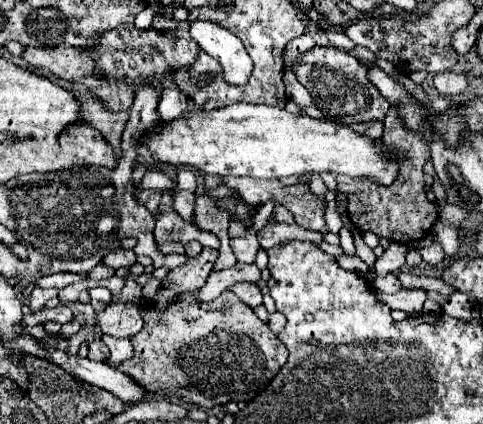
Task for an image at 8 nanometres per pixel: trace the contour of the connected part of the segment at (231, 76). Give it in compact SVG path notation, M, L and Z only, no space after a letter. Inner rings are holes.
M197 20L189 24L189 34L201 42L201 48L207 54L213 54L213 58L219 60L223 66L223 78L229 80L229 84L247 84L253 62L251 56L247 56L243 42L231 30L225 30L215 22Z

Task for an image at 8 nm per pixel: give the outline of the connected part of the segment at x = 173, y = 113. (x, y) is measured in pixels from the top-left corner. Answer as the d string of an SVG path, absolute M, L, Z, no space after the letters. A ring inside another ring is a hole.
M165 88L159 98L159 116L163 122L175 120L187 108L187 96L177 88Z

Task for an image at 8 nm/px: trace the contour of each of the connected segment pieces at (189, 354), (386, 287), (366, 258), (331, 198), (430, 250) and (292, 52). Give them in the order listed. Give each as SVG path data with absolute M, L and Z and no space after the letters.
M229 290L217 296L213 302L197 302L191 294L179 294L175 302L167 308L163 318L153 310L153 306L145 306L145 326L143 330L131 338L135 356L121 364L121 372L135 378L141 386L151 392L163 392L171 396L179 396L187 402L193 402L201 408L223 406L227 402L249 402L261 390L269 386L273 376L287 362L287 348L279 340L275 332L267 326L267 322L259 320L251 308L245 308Z
M387 274L383 278L375 276L375 288L381 290L381 292L385 292L385 294L393 294L393 292L401 290L401 282L397 280L395 274Z
M351 226L351 232L353 232L353 236L355 236L355 248L357 248L357 256L365 262L365 264L369 264L371 266L371 262L375 262L375 254L373 254L373 250L361 240L361 232L355 228L355 226Z
M327 190L325 197L327 200L327 209L325 212L327 229L331 233L339 234L343 227L343 222L336 208L336 194L333 191Z
M433 242L431 246L427 246L427 248L419 250L419 252L421 252L423 260L429 262L429 264L441 264L443 258L445 258L445 252L443 252L443 248L441 248L439 242Z
M303 34L286 45L285 54L288 60L295 60L295 58L298 58L301 53L310 50L315 45L316 43L310 35Z

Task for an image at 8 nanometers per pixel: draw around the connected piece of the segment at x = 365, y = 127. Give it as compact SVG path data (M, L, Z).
M367 122L367 124L355 124L355 126L351 126L351 128L355 128L357 132L361 132L361 134L365 134L365 136L369 136L369 138L381 138L381 134L383 134L383 122Z

